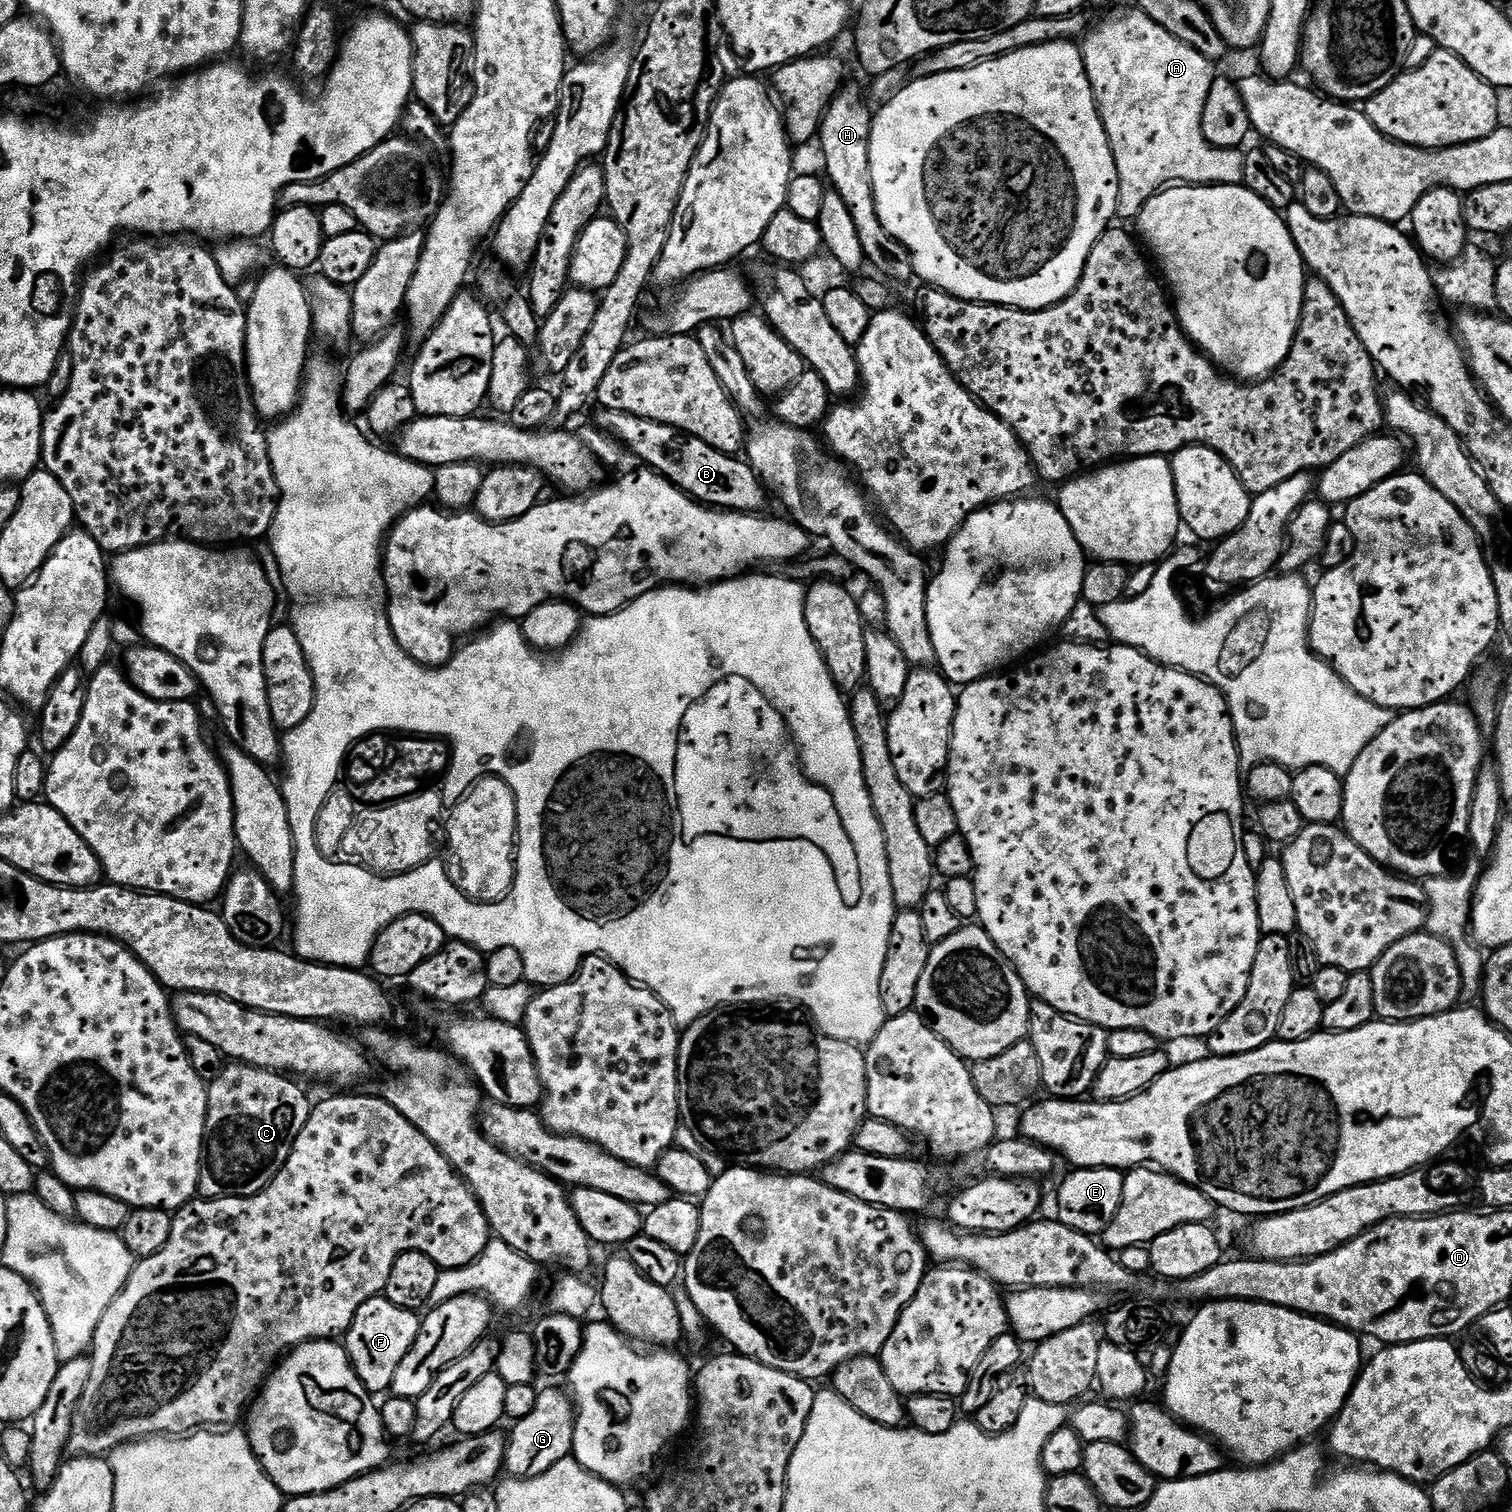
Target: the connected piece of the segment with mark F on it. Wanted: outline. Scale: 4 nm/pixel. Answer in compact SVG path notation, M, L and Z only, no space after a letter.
M383 1294L370 1298L370 1302L366 1302L356 1311L354 1322L348 1328L342 1343L358 1378L368 1392L387 1393L391 1389L394 1374L398 1371L398 1366L402 1366L402 1358L410 1354L418 1338L420 1321L421 1317L417 1313L402 1306L394 1306L394 1302L390 1302Z

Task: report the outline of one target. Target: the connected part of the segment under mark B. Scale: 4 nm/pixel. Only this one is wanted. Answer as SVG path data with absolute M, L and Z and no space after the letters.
M599 409L595 425L609 432L621 445L638 458L643 465L666 477L677 488L701 504L723 511L756 514L764 510L767 489L747 461L735 455L714 450L697 436L681 433L668 424L638 418L622 411Z

